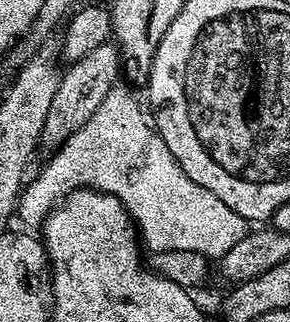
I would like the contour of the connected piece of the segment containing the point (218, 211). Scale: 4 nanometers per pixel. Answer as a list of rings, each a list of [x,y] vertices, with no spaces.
[[[112,88],[102,106],[98,106],[91,118],[51,156],[52,161],[37,174],[36,180],[29,179],[23,185],[18,201],[18,216],[28,224],[43,225],[49,212],[74,189],[95,188],[98,192],[109,192],[121,200],[138,229],[143,247],[152,252],[194,250],[209,258],[219,258],[234,250],[234,246],[238,246],[238,242],[242,242],[242,238],[250,231],[249,220],[242,218],[242,214],[234,214],[234,210],[230,210],[222,198],[214,198],[210,190],[198,186],[198,182],[191,180],[186,170],[178,166],[166,142],[162,142],[153,117],[144,113],[139,98],[128,88]]]

